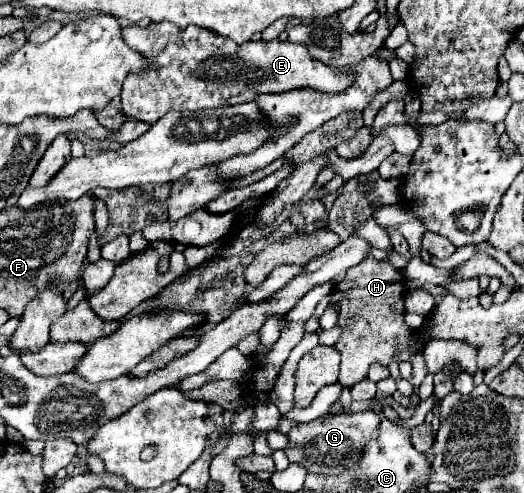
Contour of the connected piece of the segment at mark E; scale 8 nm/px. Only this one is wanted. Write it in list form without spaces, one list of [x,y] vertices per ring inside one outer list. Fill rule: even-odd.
[[[151,23],[149,27],[125,27],[123,37],[127,45],[137,49],[143,57],[153,61],[151,69],[143,75],[129,75],[125,79],[121,101],[123,111],[127,117],[155,123],[159,117],[163,117],[167,111],[197,111],[197,109],[209,109],[209,107],[225,107],[225,105],[239,105],[255,101],[261,93],[285,93],[293,89],[315,89],[321,93],[341,93],[349,85],[353,85],[355,75],[351,71],[341,71],[323,65],[321,61],[313,59],[303,43],[291,43],[291,41],[245,41],[237,45],[235,41],[223,39],[217,33],[211,33],[209,29],[201,29],[197,25],[187,25],[185,29],[179,29],[173,23]]]

